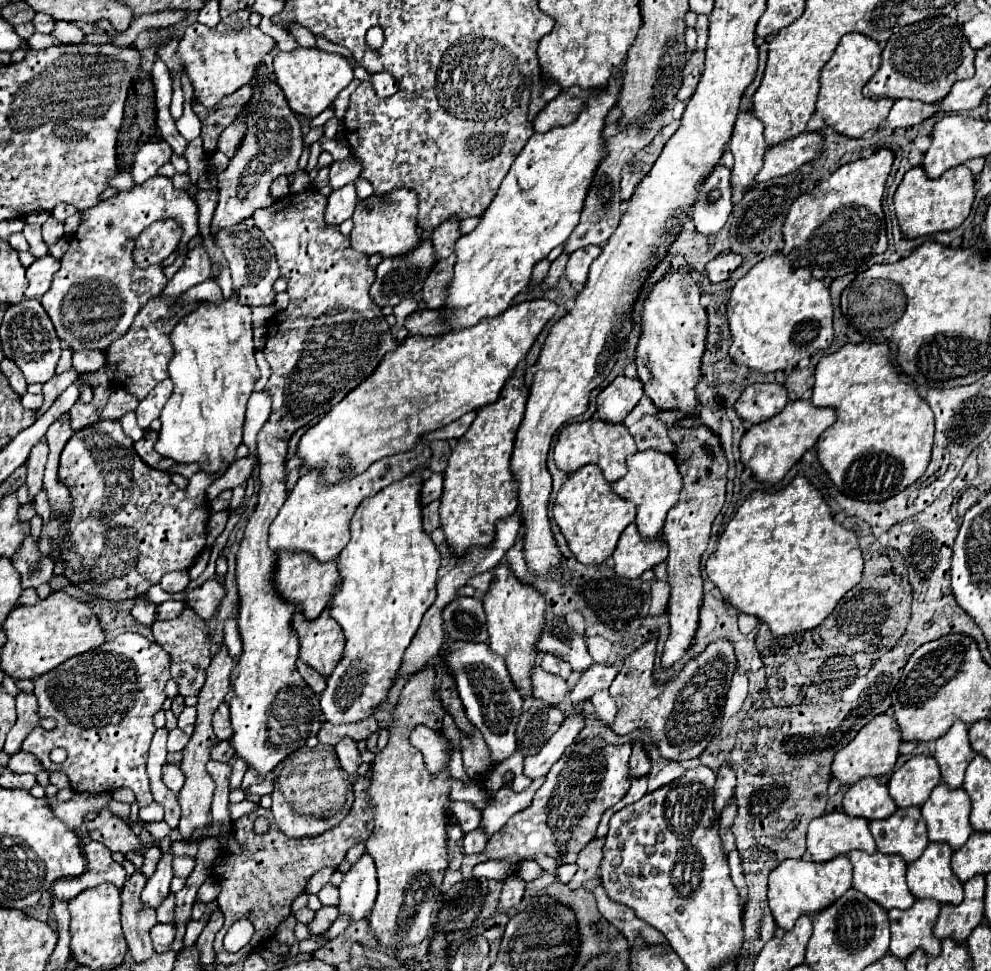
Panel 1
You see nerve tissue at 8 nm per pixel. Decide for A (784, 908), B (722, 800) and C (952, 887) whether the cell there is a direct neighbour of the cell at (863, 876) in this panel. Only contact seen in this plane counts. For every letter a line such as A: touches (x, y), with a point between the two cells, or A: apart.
A: touches (851, 869)
B: apart
C: touches (906, 882)

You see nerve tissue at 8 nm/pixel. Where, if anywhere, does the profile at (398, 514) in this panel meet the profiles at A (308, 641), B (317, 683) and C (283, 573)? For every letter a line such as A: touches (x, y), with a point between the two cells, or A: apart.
A: touches (344, 637)
B: touches (324, 688)
C: touches (336, 584)

